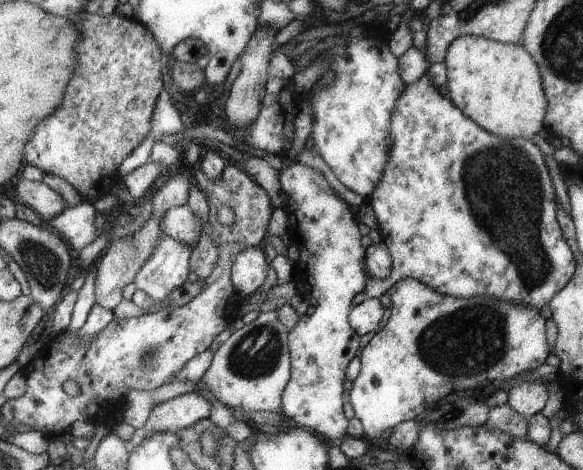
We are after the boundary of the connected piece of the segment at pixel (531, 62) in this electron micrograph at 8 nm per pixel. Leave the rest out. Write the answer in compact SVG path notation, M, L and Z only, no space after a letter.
M461 36L445 56L449 99L485 131L501 138L531 139L545 131L548 102L541 84L540 66L521 45Z

